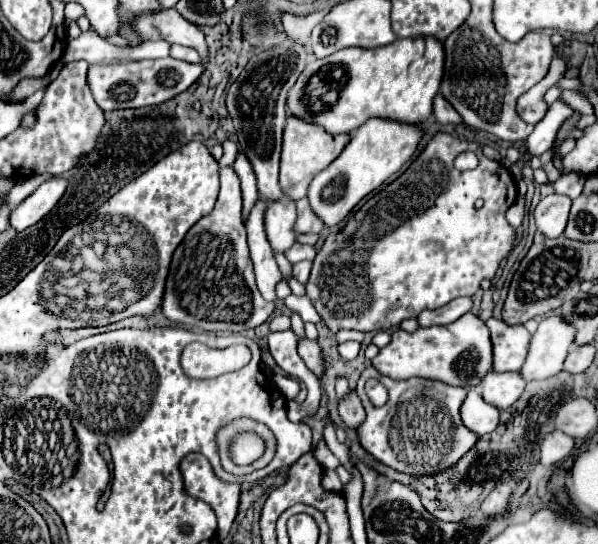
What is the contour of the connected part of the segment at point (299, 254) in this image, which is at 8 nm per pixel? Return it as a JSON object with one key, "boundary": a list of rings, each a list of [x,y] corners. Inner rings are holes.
{"boundary":[[[295,242],[289,250],[285,250],[285,256],[291,264],[301,262],[301,260],[313,260],[315,254],[317,254],[315,246],[305,246],[305,244],[299,244],[299,242]]]}

